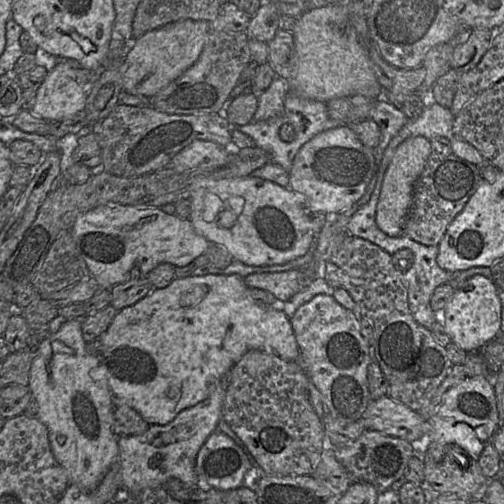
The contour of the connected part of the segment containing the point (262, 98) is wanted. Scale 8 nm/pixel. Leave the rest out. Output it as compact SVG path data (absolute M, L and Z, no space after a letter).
M276 76L267 89L258 93L258 104L253 120L261 121L275 116L284 116L284 100L288 91L289 83Z

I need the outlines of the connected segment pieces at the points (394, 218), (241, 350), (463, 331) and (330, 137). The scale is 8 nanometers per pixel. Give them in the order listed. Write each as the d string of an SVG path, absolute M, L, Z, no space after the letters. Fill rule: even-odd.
M411 136L400 143L385 172L375 221L381 231L391 237L404 233L404 224L411 207L414 185L432 152L430 140L424 136Z
M238 274L175 278L167 287L155 288L135 304L117 311L108 329L97 339L101 342L99 365L90 371L91 377L106 382L114 399L135 409L149 425L166 425L180 411L209 398L216 384L248 351L259 349L276 353L287 361L300 360L291 319L281 308L254 301L244 278ZM198 285L209 288L206 296L194 306L182 306L182 295ZM172 387L180 390L178 396L169 396Z
M476 274L467 279L464 287L455 290L442 310L442 324L452 342L455 342L466 352L477 352L501 332L502 310L503 303L499 296L499 288L493 278Z
M349 125L338 126L318 133L300 148L287 187L306 197L310 211L343 212L364 195L374 163L373 148L365 146Z

